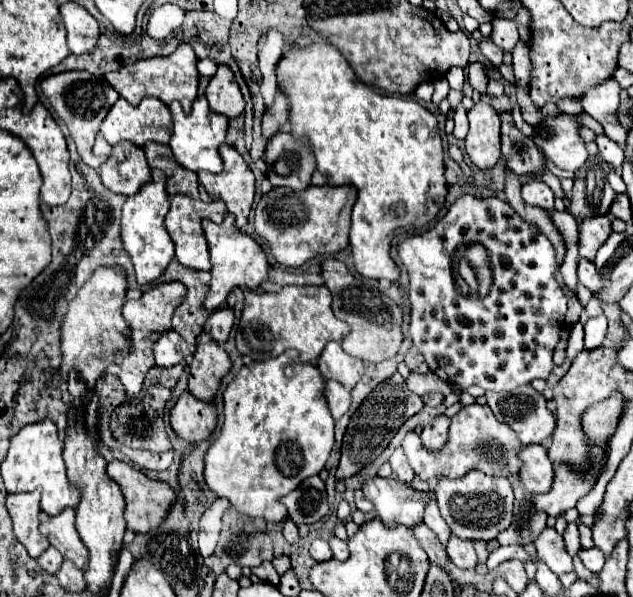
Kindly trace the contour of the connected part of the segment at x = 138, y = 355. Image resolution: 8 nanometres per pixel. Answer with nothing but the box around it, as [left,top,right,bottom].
[115,281,187,397]

